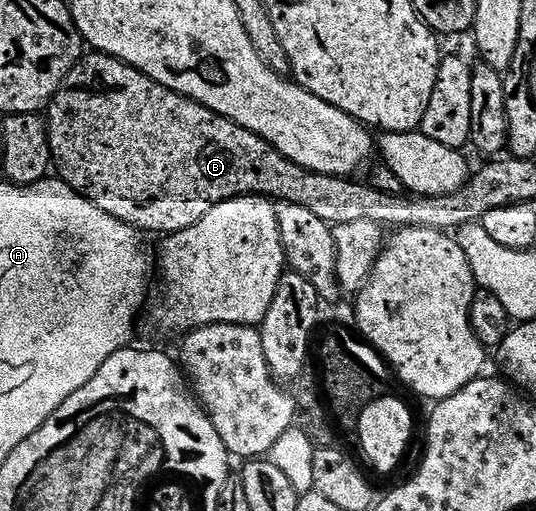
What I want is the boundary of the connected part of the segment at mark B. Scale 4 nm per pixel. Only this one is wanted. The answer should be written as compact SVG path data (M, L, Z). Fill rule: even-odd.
M89 51L82 56L49 102L48 113L49 148L52 156L61 160L62 167L69 169L69 185L74 190L83 191L107 215L113 215L123 224L132 225L145 233L182 233L196 225L219 202L246 195L291 201L289 203L304 206L319 219L333 225L363 222L370 220L373 197L381 192L374 186L363 185L349 177L310 175L304 168L286 159L259 134L213 113L207 106L184 97L182 93L155 83L133 65L127 65L106 53ZM89 161L97 161L92 169L101 169L105 177L89 177Z

